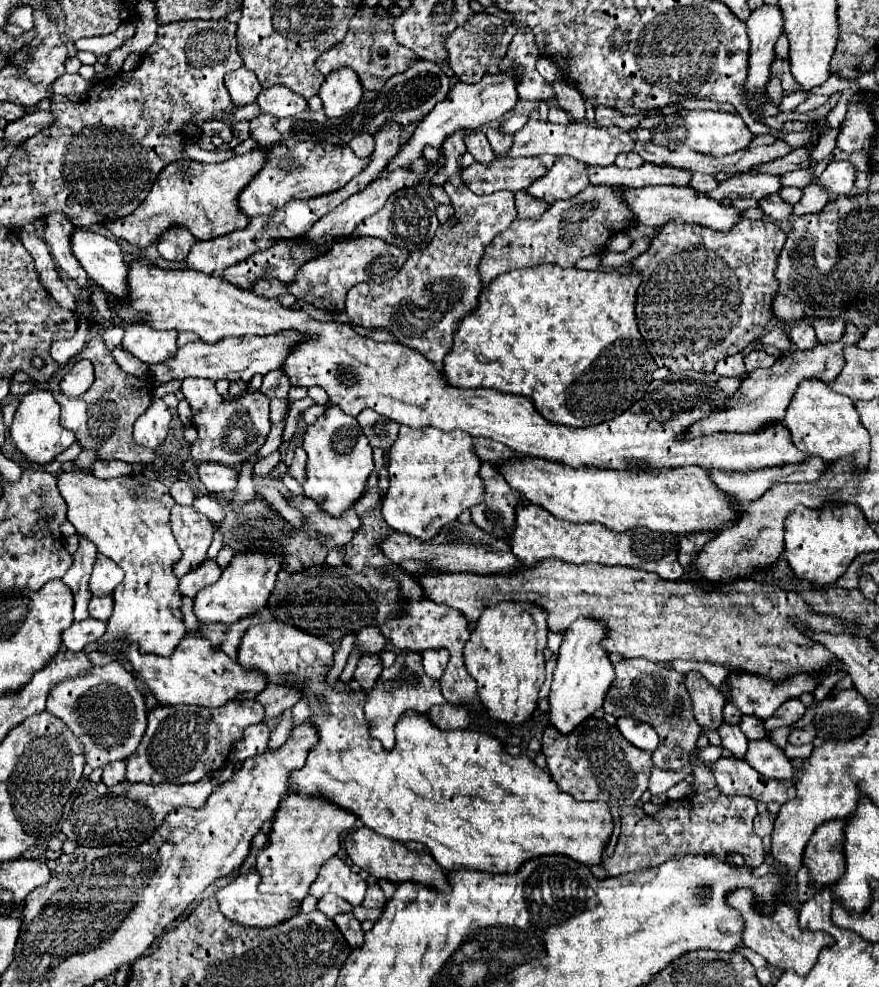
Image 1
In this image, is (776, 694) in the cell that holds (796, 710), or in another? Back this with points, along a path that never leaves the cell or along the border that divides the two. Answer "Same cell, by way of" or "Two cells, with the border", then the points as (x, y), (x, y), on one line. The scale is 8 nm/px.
Two cells, with the border (763, 720), (769, 719), (774, 714), (774, 711), (777, 711), (778, 707), (781, 707), (782, 703), (785, 703), (787, 700), (793, 698), (800, 698)

